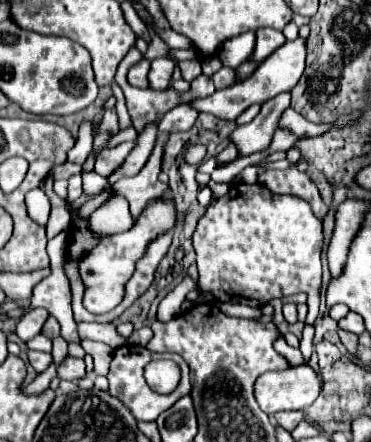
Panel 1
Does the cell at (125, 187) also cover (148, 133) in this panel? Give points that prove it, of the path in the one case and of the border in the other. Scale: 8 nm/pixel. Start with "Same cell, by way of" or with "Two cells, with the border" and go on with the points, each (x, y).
Two cells, with the border (110, 185), (117, 182), (121, 177), (133, 176), (139, 173), (153, 152), (157, 133)

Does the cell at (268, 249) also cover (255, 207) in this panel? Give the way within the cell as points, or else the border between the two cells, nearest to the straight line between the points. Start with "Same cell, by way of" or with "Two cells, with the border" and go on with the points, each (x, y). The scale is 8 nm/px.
Same cell, by way of (261, 229)

